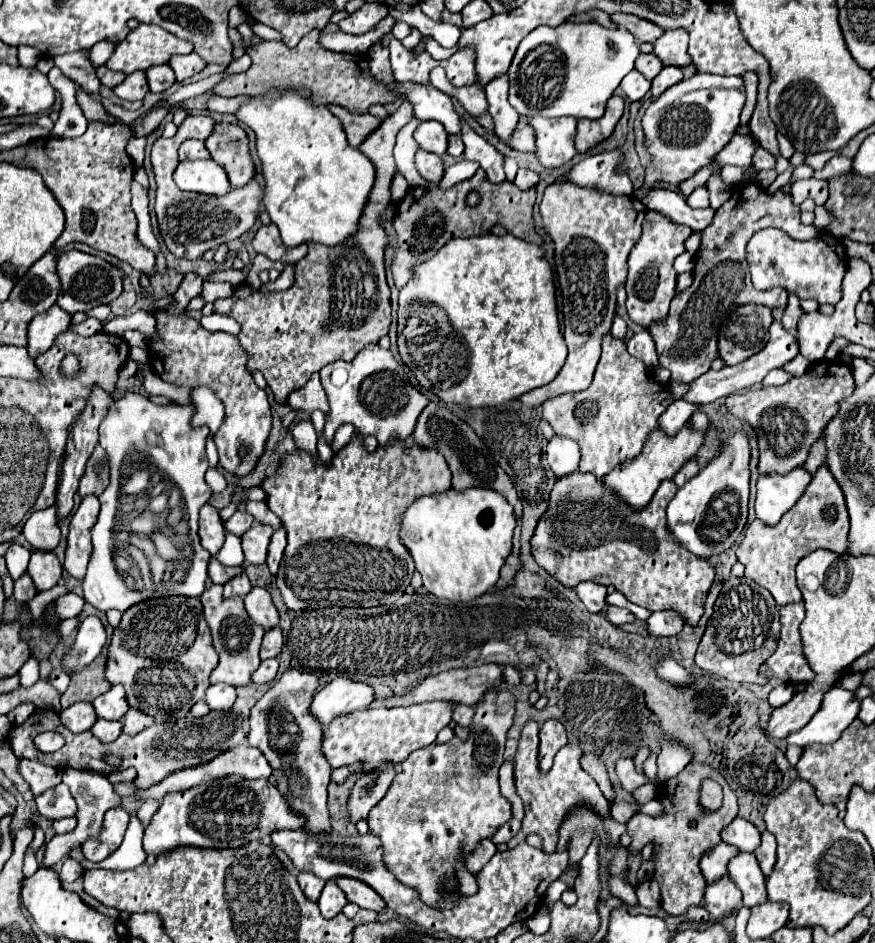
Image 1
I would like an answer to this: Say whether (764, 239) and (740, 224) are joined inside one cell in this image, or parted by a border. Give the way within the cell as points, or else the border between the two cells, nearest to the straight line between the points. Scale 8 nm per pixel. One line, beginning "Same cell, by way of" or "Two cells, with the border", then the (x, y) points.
Two cells, with the border (785, 232), (775, 227), (755, 232), (747, 244), (746, 259), (750, 268), (752, 287), (755, 287), (758, 291), (767, 291), (776, 287), (786, 290)

